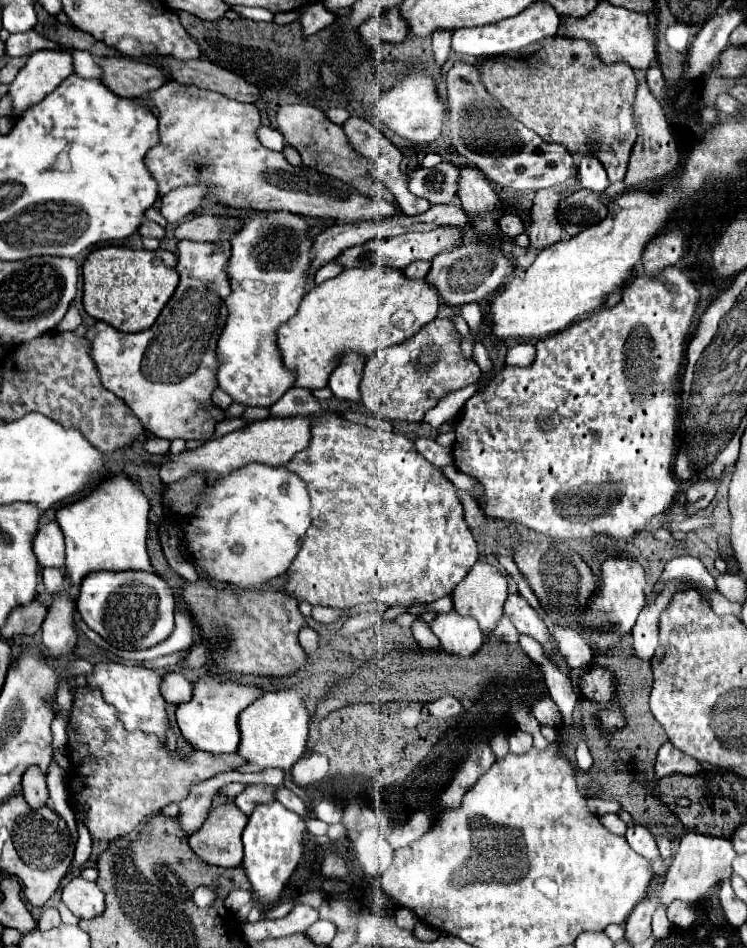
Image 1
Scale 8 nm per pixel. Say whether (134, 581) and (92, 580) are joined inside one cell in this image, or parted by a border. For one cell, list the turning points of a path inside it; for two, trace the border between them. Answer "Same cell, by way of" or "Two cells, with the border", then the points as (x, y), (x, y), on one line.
Same cell, by way of (113, 582)

